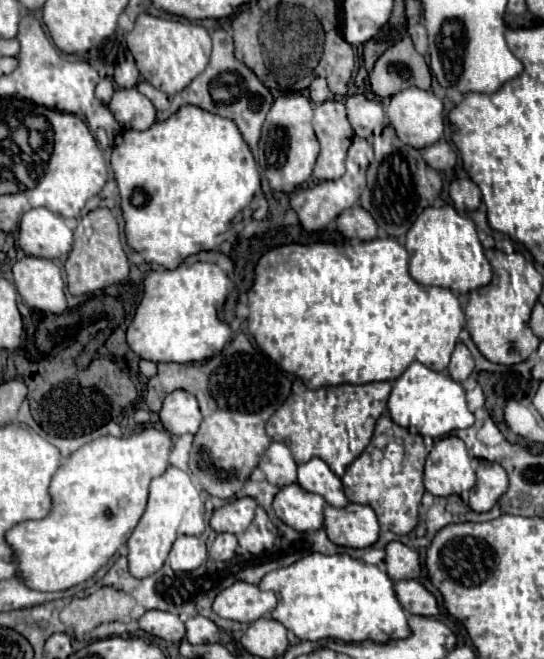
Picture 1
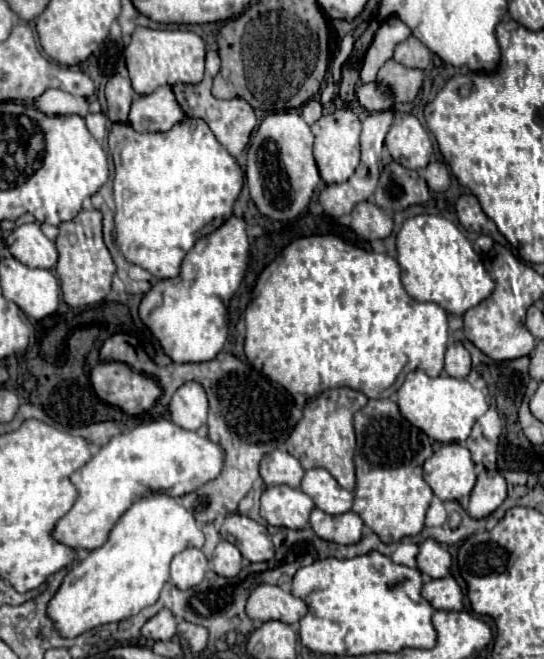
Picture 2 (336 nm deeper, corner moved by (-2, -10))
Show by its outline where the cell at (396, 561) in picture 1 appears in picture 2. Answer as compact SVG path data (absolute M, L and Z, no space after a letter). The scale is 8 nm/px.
M424 540L420 544L416 562L418 562L418 570L422 574L428 574L430 578L444 578L450 572L450 562L452 560L450 560L448 550L440 548L438 542Z

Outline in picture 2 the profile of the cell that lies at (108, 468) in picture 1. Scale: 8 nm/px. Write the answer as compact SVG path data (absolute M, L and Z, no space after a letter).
M170 420L140 424L130 432L110 438L90 462L70 476L78 490L78 500L70 512L58 520L52 538L72 550L100 548L130 504L152 494L156 490L154 484L168 484L170 496L184 496L216 478L222 470L222 460L224 454L218 444L200 438L196 432L178 428Z

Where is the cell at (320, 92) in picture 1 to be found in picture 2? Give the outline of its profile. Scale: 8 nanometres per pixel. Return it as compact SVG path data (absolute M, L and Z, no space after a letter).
M316 98L308 100L308 102L304 104L304 108L302 108L302 118L304 118L308 124L314 124L320 116L322 116L322 104L320 104Z

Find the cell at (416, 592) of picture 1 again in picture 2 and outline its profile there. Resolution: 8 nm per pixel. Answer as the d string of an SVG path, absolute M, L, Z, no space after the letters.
M452 576L440 578L440 580L428 580L422 588L422 596L430 602L434 610L452 610L460 612L462 610L462 590L458 582Z

